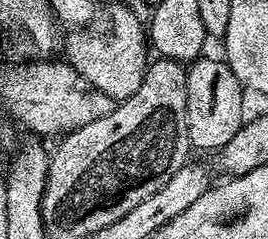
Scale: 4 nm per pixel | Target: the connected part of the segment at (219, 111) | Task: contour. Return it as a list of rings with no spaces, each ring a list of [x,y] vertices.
[[[200,56],[190,62],[187,70],[187,134],[191,140],[192,150],[215,149],[222,151],[225,143],[237,135],[237,131],[243,128],[243,96],[245,90],[237,75],[228,67],[226,60],[215,57]]]

